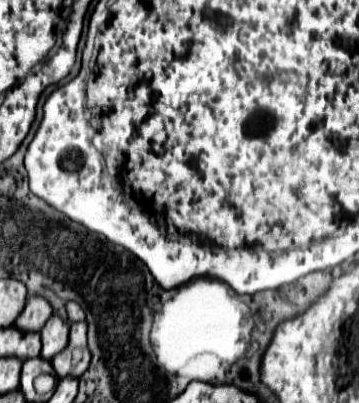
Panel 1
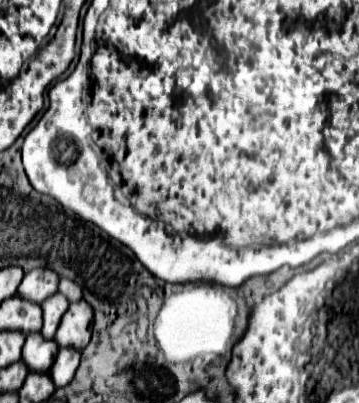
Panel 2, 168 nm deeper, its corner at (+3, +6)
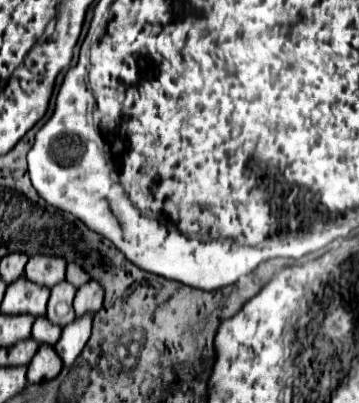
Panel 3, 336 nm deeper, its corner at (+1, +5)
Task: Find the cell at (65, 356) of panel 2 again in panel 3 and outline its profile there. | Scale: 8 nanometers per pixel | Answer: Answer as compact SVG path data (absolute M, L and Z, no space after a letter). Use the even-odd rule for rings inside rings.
M84 315L64 327L62 337L54 345L54 349L66 367L72 367L76 363L76 359L80 357L84 345L88 343L90 327L92 327L92 315Z

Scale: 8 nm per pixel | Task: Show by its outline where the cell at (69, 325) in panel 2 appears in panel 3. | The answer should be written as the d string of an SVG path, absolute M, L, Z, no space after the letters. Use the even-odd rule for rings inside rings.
M88 281L88 285L82 285L74 297L76 317L82 317L84 313L96 315L96 311L100 311L102 307L102 297L104 297L102 287L96 281Z

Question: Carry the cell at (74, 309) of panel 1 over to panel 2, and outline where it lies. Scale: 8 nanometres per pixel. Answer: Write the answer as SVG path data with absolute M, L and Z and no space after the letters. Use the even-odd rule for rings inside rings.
M62 278L62 280L60 280L60 292L62 292L70 302L78 302L78 300L82 298L82 288L80 288L76 282L68 280L68 278Z

